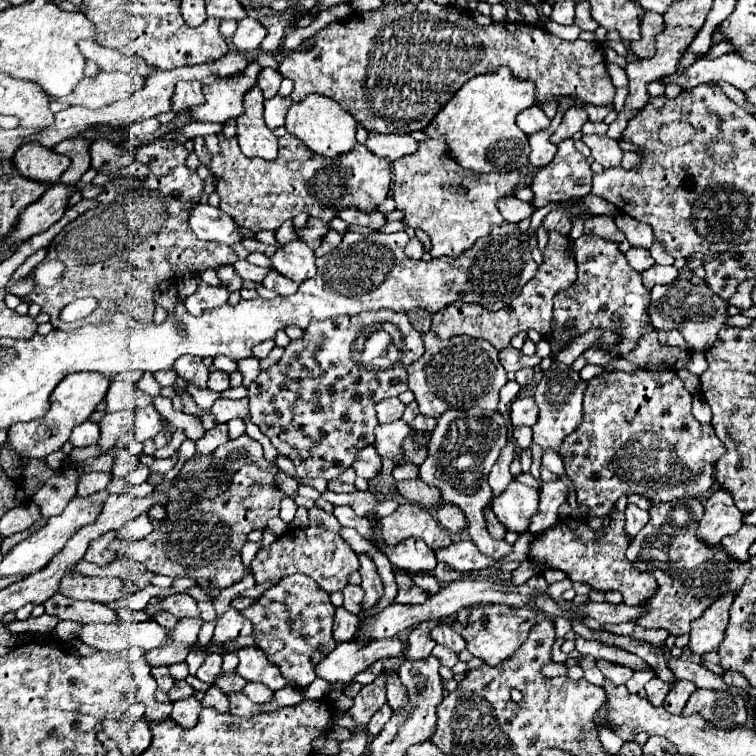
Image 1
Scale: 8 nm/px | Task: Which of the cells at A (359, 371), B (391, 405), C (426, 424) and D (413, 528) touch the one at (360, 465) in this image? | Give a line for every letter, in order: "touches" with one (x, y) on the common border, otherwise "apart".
A: touches (359, 450)
B: apart
C: apart
D: apart

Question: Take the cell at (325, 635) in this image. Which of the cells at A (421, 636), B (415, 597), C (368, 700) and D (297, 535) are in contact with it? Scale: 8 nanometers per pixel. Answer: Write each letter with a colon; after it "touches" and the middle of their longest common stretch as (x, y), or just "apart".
A: apart
B: apart
C: apart
D: touches (310, 578)

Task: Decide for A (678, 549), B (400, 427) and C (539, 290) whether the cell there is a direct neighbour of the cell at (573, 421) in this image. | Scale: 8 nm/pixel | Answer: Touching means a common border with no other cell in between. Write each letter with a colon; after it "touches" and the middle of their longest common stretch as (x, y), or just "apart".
A: apart
B: apart
C: apart

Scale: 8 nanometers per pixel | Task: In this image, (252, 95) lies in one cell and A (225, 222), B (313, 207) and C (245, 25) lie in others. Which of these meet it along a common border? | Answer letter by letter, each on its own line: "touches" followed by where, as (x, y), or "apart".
A: apart
B: touches (257, 156)
C: apart

